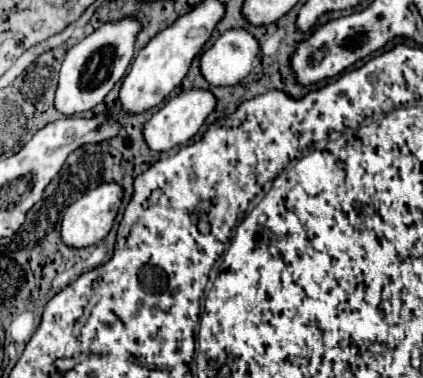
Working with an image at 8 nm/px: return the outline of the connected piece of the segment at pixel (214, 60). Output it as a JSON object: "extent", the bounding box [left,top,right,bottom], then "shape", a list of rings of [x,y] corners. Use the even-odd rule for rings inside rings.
{"extent":[200,29,258,85],"shape":[[[248,29],[226,31],[202,53],[200,71],[210,85],[234,85],[250,73],[258,51],[258,39]]]}

